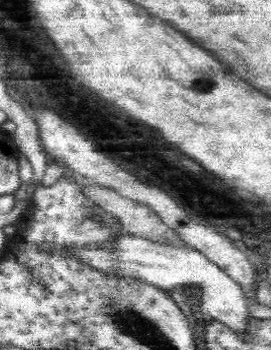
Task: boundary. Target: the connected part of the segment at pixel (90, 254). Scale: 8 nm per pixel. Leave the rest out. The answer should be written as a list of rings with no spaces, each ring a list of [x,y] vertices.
[[[123,237],[118,242],[114,253],[93,249],[80,252],[80,258],[88,260],[99,270],[115,268],[122,276],[139,278],[162,289],[180,290],[182,286],[197,286],[201,288],[200,306],[211,318],[233,326],[236,330],[243,328],[243,318],[249,315],[247,298],[241,285],[235,282],[220,266],[211,262],[202,252],[189,245],[161,245],[139,237]]]

